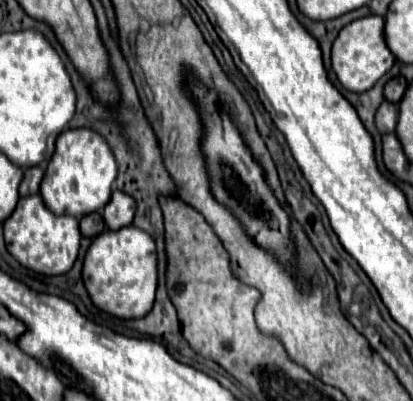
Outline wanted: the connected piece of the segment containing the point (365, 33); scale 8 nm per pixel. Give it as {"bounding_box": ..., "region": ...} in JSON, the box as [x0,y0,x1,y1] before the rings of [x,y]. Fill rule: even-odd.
{"bounding_box":[332,16,396,92],"region":[[[366,16],[352,20],[346,24],[332,46],[332,68],[340,80],[340,84],[350,92],[366,92],[370,90],[396,62],[396,56],[388,50],[386,38],[384,38],[384,16]]]}

